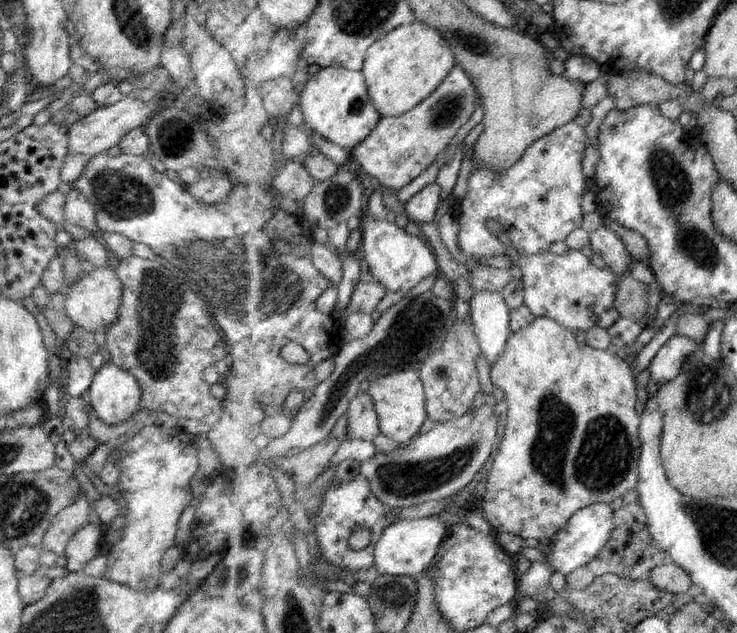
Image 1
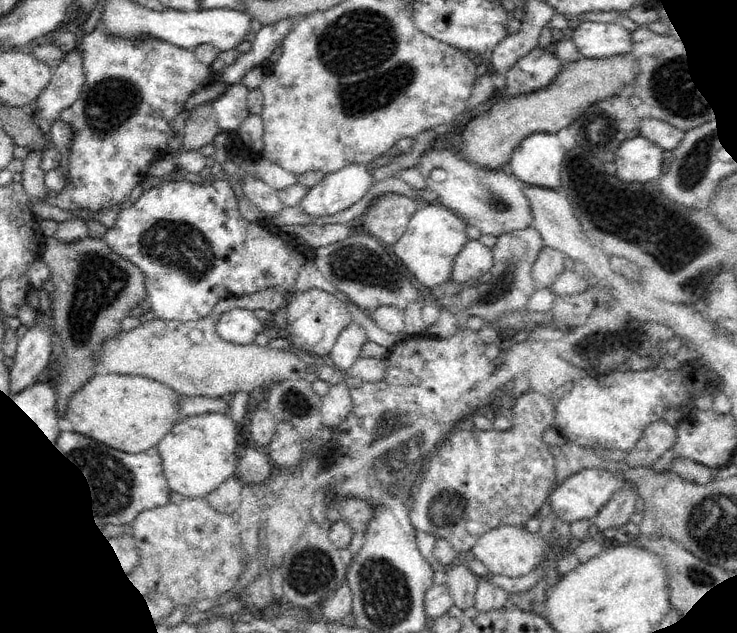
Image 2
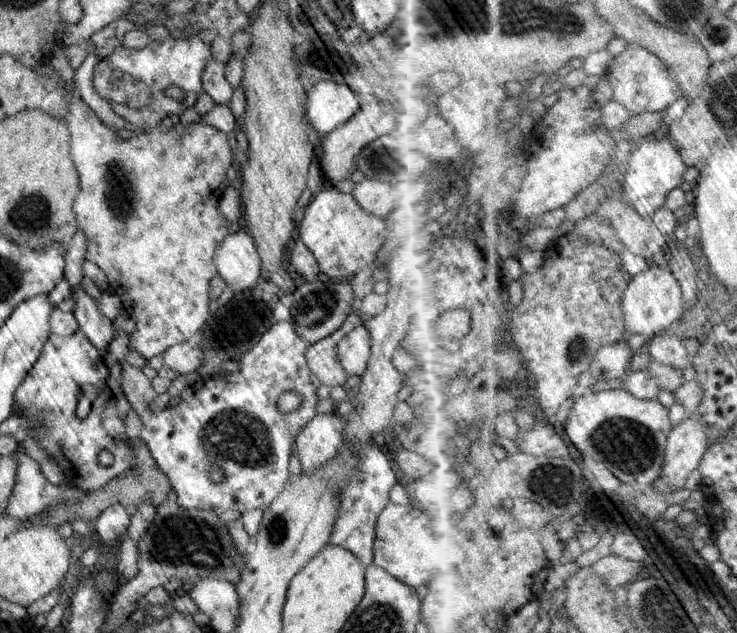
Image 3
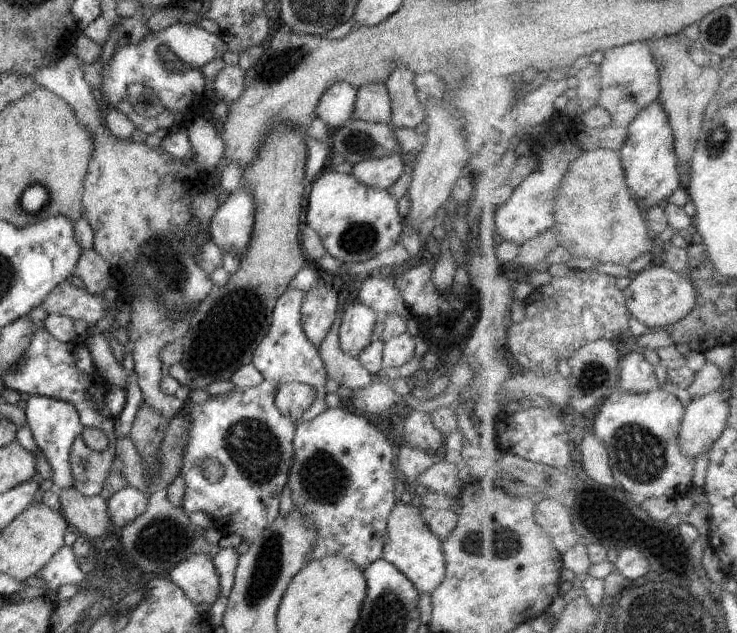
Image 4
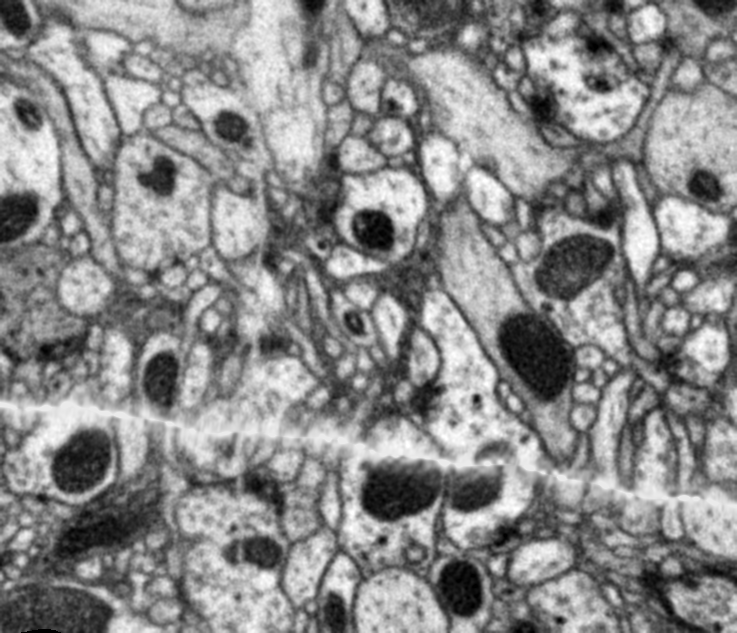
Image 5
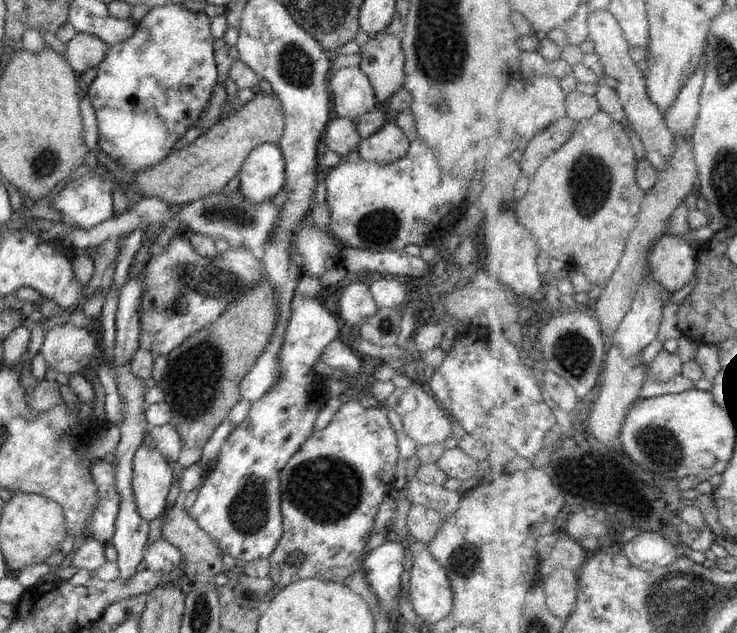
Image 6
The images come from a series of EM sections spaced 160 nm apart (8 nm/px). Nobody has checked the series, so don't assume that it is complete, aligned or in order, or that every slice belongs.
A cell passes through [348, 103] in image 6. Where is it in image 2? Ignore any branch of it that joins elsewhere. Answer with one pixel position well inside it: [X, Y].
[538, 159]

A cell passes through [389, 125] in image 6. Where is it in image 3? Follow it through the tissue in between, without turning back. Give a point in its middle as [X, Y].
[378, 199]

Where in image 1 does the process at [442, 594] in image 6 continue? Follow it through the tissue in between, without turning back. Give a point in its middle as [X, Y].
[335, 103]

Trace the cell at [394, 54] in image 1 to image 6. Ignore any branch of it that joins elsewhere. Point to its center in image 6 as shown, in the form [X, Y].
[318, 627]

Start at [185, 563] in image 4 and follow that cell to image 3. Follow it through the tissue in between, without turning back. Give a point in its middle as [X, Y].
[219, 600]

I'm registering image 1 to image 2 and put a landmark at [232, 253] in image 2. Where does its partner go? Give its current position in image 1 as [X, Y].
[485, 219]

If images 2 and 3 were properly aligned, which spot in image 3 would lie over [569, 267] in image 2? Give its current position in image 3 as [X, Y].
[426, 116]

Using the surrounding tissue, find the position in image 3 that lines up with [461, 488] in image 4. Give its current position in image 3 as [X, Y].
[454, 484]

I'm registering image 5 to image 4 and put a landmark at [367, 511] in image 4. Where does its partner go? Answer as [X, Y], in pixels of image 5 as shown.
[358, 513]

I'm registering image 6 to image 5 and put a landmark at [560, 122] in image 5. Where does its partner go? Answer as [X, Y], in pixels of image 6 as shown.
[182, 118]

